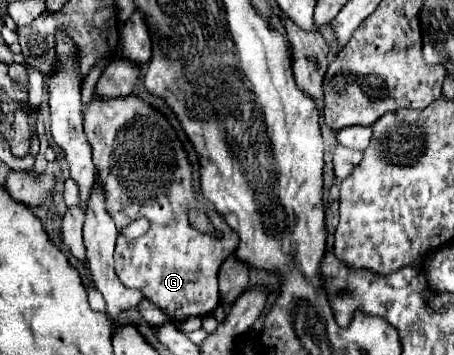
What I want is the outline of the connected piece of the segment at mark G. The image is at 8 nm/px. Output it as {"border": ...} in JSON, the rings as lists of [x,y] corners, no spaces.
{"border":[[[93,94],[89,106],[83,110],[83,126],[87,140],[93,148],[93,164],[105,186],[107,210],[113,216],[117,228],[121,230],[141,216],[151,222],[149,232],[135,240],[127,240],[123,234],[117,236],[115,272],[119,280],[129,288],[139,288],[141,292],[145,292],[147,300],[161,306],[171,316],[171,320],[211,314],[221,302],[217,288],[217,270],[221,262],[239,246],[239,236],[213,208],[207,208],[205,212],[209,214],[213,226],[223,232],[221,240],[217,240],[215,234],[199,232],[189,224],[187,210],[199,206],[193,190],[193,168],[183,148],[183,142],[179,140],[169,120],[163,116],[161,110],[143,102],[139,96],[99,98]]]}

